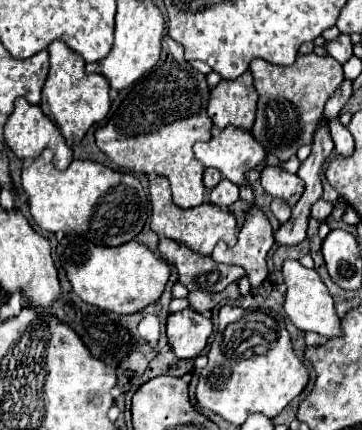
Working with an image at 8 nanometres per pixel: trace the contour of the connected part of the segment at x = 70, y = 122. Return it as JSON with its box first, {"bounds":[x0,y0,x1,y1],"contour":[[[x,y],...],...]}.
{"bounds":[40,41,110,143],"contour":[[[52,41],[48,45],[48,53],[50,53],[50,69],[42,89],[40,107],[46,113],[46,117],[50,117],[56,123],[62,137],[70,143],[76,143],[86,135],[86,131],[94,123],[100,123],[108,115],[110,85],[106,77],[96,73],[86,73],[84,59],[78,53],[70,51],[62,41]]]}

